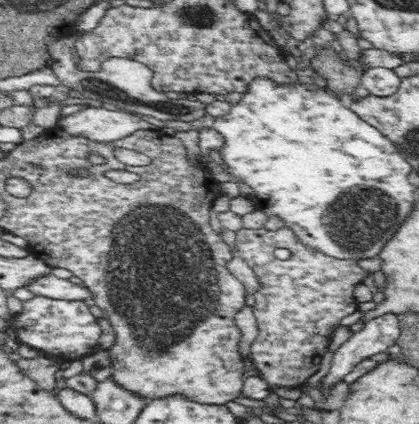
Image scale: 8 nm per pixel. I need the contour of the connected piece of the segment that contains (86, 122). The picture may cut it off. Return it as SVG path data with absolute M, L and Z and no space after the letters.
M86 107L71 116L59 119L56 126L69 134L81 135L97 142L113 142L137 130L151 127L137 114L106 110L102 107Z

